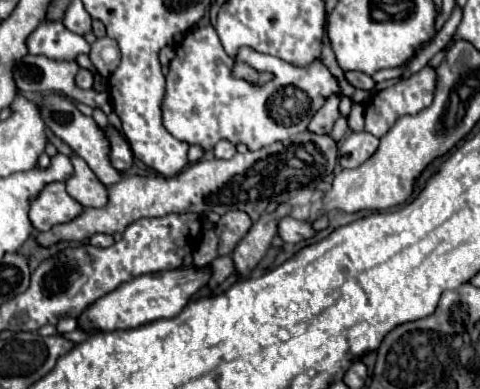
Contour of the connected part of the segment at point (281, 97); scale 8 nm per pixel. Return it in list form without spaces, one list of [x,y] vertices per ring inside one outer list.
[[[212,24],[192,30],[176,46],[176,56],[170,62],[170,72],[166,76],[166,96],[162,104],[164,126],[174,138],[188,144],[200,144],[204,150],[210,150],[222,138],[232,144],[244,142],[250,150],[258,150],[276,140],[304,132],[326,98],[340,92],[338,80],[320,60],[314,60],[306,68],[298,68],[252,48],[242,48],[236,60],[242,60],[256,70],[272,72],[276,78],[264,86],[252,86],[246,80],[234,78],[230,74],[234,58],[224,52]]]

